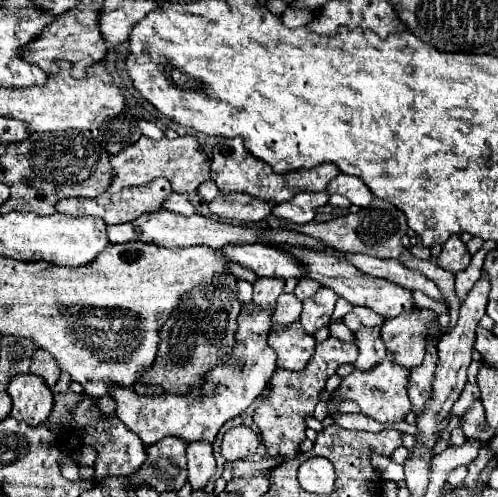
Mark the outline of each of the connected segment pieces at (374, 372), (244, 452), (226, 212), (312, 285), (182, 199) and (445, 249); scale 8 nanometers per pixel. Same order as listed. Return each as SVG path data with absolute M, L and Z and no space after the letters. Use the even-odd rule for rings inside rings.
M386 355L376 367L368 369L368 371L352 371L348 377L342 379L340 387L334 391L330 405L330 413L338 413L338 405L342 401L354 401L360 405L360 411L366 413L372 419L378 419L380 423L398 423L402 421L410 411L412 411L412 403L408 397L408 377L410 377L410 369L398 365L394 361L394 355Z
M246 425L230 429L222 439L222 457L226 461L236 459L248 459L256 455L256 447L260 445L260 437L256 431L252 431Z
M230 193L230 195L216 197L208 207L212 215L220 219L230 219L240 223L260 223L272 213L274 205L276 201L258 199L244 193Z
M300 279L300 283L298 283L298 287L296 287L294 295L296 295L300 301L304 301L304 299L308 299L308 297L316 295L318 287L322 287L322 285L320 285L320 283L316 283L316 281L312 281L312 279Z
M180 193L168 195L168 199L164 199L162 207L164 207L164 209L168 209L168 211L172 211L172 213L180 213L180 215L194 215L194 207L192 207L192 203L186 199L186 195L180 195Z
M452 235L444 245L442 245L442 253L438 255L438 265L450 273L458 273L464 271L470 263L472 255L468 253L466 245L460 241L458 235Z

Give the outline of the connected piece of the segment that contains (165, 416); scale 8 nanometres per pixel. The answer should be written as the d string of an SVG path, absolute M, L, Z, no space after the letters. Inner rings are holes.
M254 301L242 303L242 313L238 317L236 327L236 343L232 345L232 353L218 357L216 367L204 373L200 389L192 391L192 395L136 395L132 389L112 385L108 387L110 397L118 405L118 419L136 433L146 447L158 443L166 435L176 435L188 443L192 441L208 441L212 443L220 427L240 415L250 403L262 395L272 373L276 371L276 353L268 345L268 335L272 331L272 307L260 307Z

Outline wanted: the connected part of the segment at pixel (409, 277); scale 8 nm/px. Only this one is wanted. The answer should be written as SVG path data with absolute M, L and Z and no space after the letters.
M342 255L342 257L346 257L356 269L364 271L366 275L388 279L390 283L396 283L404 289L422 291L430 299L434 299L438 303L446 303L446 299L440 293L440 289L436 287L436 283L432 283L430 279L424 279L424 275L404 267L396 259L376 259L376 257L370 257L370 255Z

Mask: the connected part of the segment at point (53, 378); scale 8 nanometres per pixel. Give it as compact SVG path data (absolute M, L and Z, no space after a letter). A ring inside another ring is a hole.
M40 349L34 351L30 373L42 377L44 383L48 383L48 387L54 387L60 379L60 369L58 369L56 361L52 359L52 355L48 355L48 351L40 351Z

